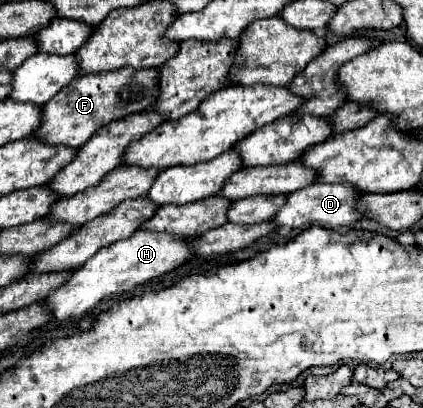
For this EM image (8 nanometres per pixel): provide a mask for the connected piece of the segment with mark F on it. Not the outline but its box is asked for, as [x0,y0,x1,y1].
[35,67,159,147]

